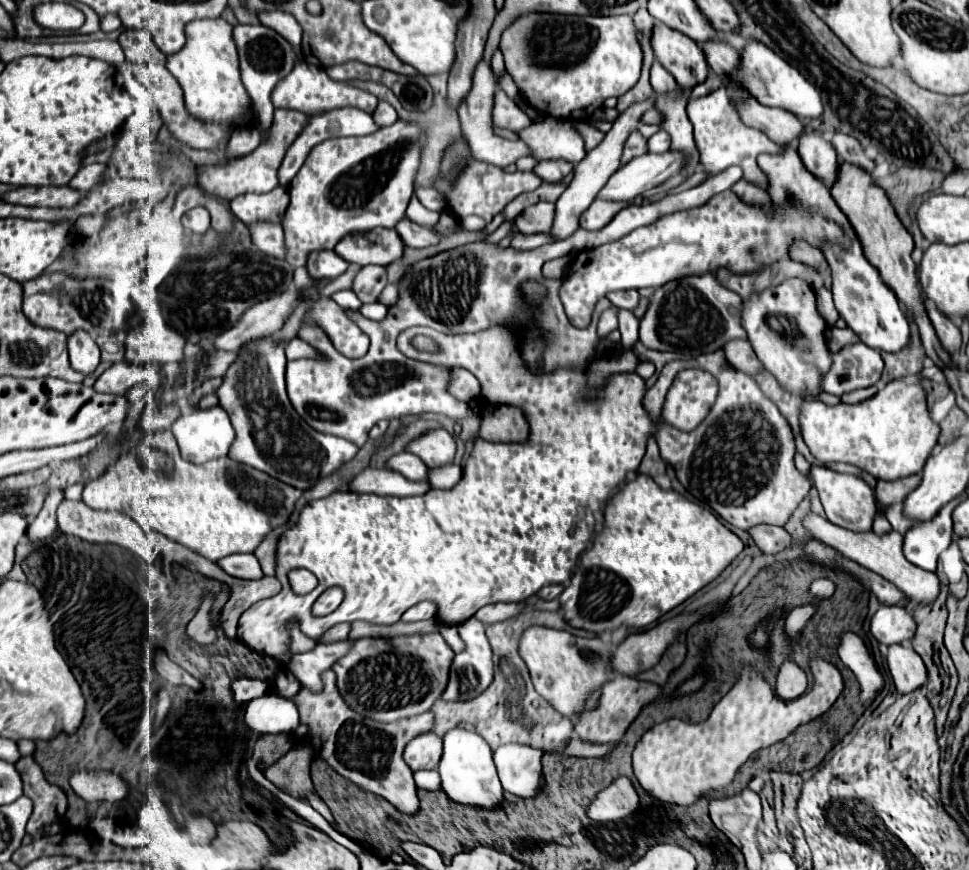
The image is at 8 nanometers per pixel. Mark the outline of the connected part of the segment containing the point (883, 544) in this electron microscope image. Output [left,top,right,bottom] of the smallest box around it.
[804,513,940,605]

